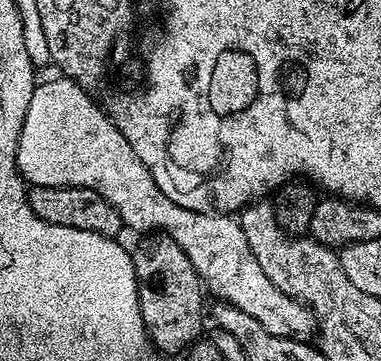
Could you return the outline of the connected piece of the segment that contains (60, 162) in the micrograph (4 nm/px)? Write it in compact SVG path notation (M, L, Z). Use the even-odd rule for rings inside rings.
M56 75L53 81L41 80L30 99L30 111L26 111L26 119L22 123L22 135L16 148L16 170L29 186L33 185L77 185L83 189L93 189L124 221L125 226L133 229L136 235L149 233L165 233L182 251L186 251L186 259L194 263L194 271L207 292L212 293L223 304L238 307L238 311L246 311L250 319L258 319L270 335L289 337L295 341L307 342L308 337L317 332L316 316L301 301L288 297L270 279L266 279L262 267L258 267L258 259L254 259L254 251L250 251L250 243L246 243L246 235L242 235L239 220L232 215L215 213L195 213L162 195L158 183L154 183L154 175L146 171L146 163L134 155L134 147L126 143L126 135L118 131L111 116L104 113L92 102L93 94L84 89L69 77Z

